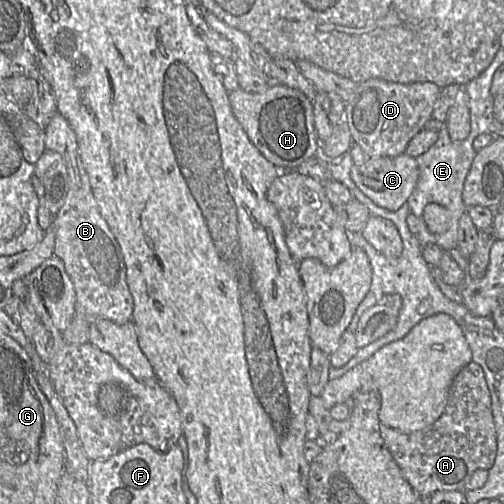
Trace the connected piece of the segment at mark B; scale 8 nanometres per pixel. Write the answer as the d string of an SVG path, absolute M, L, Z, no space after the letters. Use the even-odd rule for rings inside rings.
M56 112L45 131L46 150L55 151L62 156L69 178L65 202L51 225L51 228L56 229L54 256L62 260L76 296L74 318L62 333L66 343L85 344L89 343L89 324L95 318L105 318L118 324L131 322L133 298L126 281L126 265L121 248L94 198L74 130Z

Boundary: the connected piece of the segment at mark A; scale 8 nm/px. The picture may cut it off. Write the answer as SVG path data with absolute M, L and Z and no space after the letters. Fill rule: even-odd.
M471 361L454 377L443 413L425 429L403 433L380 424L380 434L402 475L420 495L463 491L476 470L489 470L495 461L497 437L491 396L483 369Z

